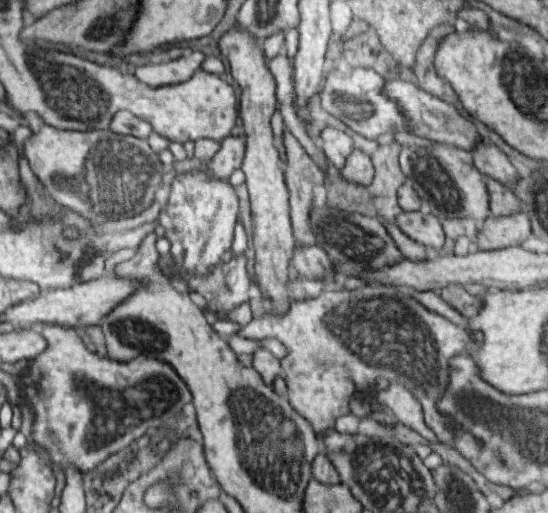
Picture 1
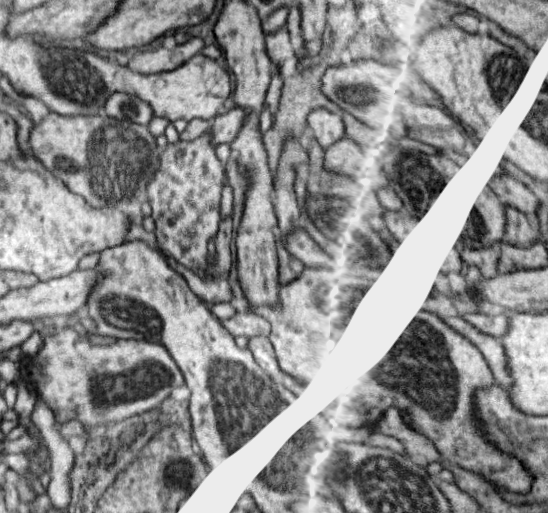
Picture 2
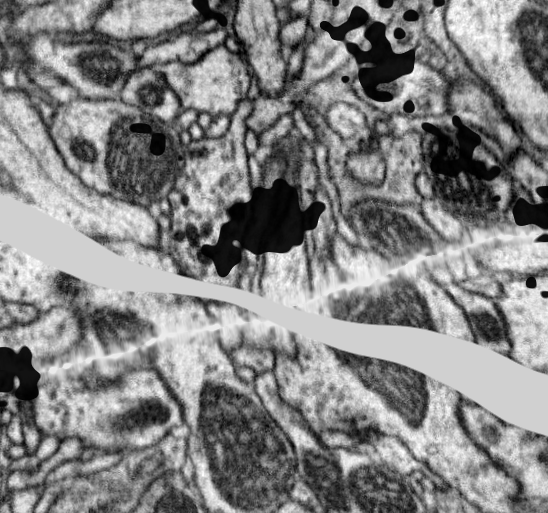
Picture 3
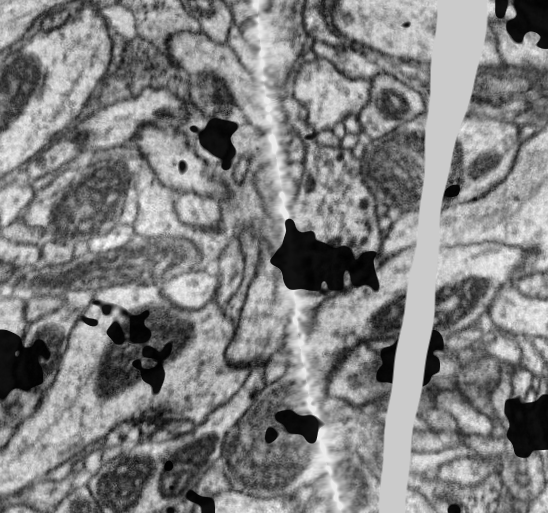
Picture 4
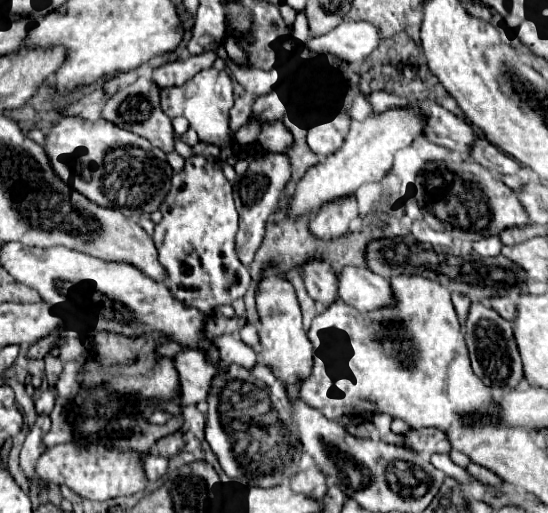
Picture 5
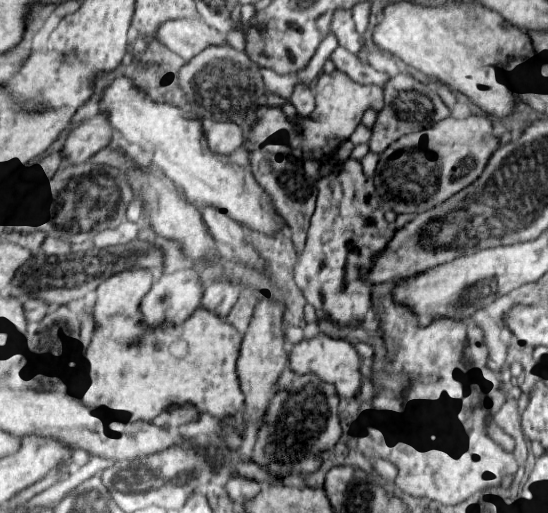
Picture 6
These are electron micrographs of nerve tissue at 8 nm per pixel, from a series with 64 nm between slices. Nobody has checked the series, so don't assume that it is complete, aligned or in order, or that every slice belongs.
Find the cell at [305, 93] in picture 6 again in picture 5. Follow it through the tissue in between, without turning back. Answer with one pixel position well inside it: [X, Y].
[239, 114]

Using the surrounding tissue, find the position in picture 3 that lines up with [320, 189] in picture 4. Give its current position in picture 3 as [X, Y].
[227, 180]

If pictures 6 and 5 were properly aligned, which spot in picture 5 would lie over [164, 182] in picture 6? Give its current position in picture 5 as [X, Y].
[383, 182]

